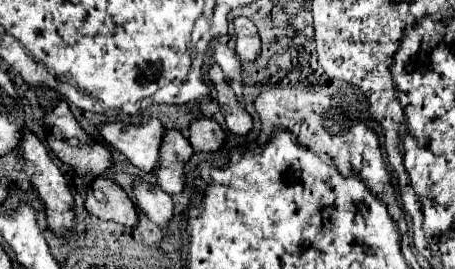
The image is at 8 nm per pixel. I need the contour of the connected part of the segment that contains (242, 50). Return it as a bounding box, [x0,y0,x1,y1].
[233,17,261,59]

